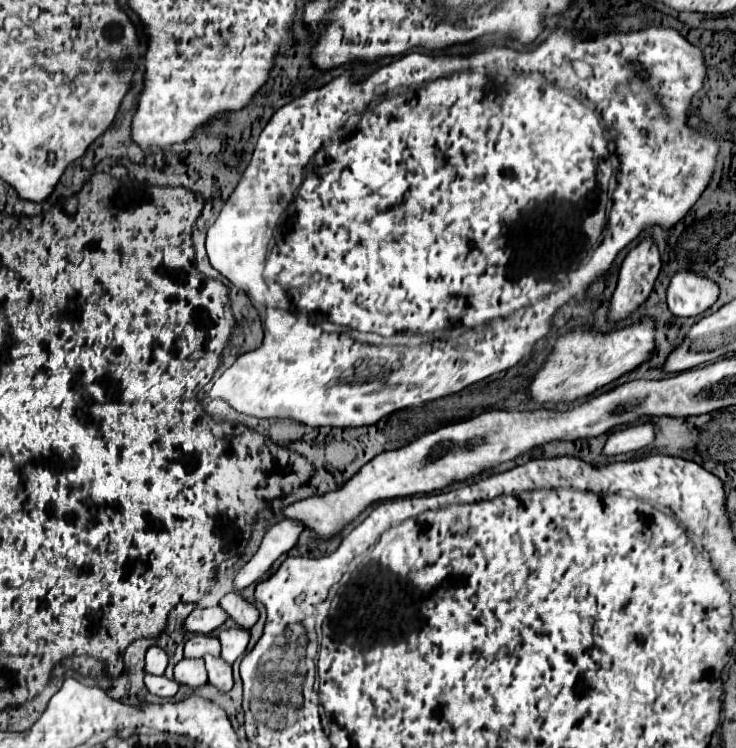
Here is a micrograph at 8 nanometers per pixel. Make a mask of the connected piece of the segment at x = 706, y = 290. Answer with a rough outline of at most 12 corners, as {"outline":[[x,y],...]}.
{"outline":[[680,271],[668,287],[676,317],[696,317],[718,301],[714,281]]}

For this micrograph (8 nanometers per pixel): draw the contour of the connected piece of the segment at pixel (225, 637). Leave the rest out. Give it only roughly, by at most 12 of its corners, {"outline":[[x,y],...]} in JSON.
{"outline":[[222,629],[222,659],[234,663],[248,647],[250,631]]}

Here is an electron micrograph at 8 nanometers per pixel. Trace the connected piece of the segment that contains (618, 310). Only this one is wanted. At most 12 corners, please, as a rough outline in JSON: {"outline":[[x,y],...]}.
{"outline":[[646,235],[624,259],[610,319],[628,317],[652,291],[660,253]]}

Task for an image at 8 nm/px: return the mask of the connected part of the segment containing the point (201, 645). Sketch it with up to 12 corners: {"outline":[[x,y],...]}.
{"outline":[[192,635],[184,657],[220,655],[214,635]]}

